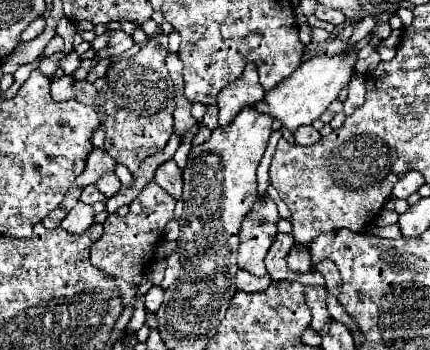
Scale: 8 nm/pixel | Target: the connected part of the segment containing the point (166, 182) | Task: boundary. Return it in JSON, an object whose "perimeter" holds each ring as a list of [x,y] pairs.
{"perimeter":[[[168,160],[162,166],[158,166],[158,170],[154,174],[154,182],[160,188],[164,188],[168,194],[172,194],[174,198],[182,196],[182,174],[174,160]]]}

